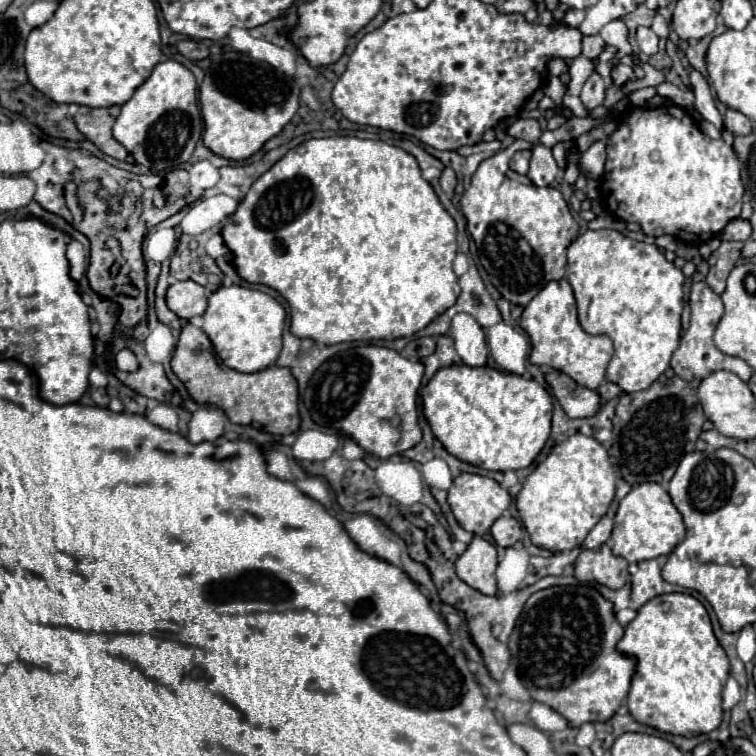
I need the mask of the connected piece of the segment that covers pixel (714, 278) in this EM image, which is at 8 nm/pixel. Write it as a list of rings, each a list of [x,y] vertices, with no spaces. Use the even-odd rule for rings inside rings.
[[[722,241],[722,245],[710,255],[710,273],[706,277],[706,283],[712,287],[714,293],[722,295],[726,289],[726,279],[732,271],[732,267],[740,261],[740,251],[744,243],[742,241]]]

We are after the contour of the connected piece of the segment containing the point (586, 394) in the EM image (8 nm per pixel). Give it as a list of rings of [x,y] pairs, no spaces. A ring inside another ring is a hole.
[[[560,371],[546,373],[546,383],[550,385],[552,393],[556,395],[556,399],[562,405],[562,409],[566,411],[566,415],[572,419],[592,417],[602,403],[596,391],[576,385],[576,381],[572,381],[568,375],[564,375]]]

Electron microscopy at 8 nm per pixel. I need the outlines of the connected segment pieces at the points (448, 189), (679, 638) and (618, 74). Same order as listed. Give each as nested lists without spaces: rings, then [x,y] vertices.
[[[446,167],[446,169],[442,171],[442,175],[440,175],[440,187],[442,187],[442,191],[444,191],[446,195],[452,195],[452,193],[454,193],[454,187],[456,187],[456,181],[458,181],[458,177],[456,177],[454,169]]]
[[[670,593],[660,595],[648,601],[638,609],[636,619],[632,619],[624,637],[616,645],[622,655],[636,659],[636,671],[632,677],[630,693],[628,693],[628,711],[630,715],[648,727],[654,727],[662,733],[682,735],[682,737],[698,737],[714,731],[722,721],[722,687],[728,679],[728,657],[724,649],[718,645],[710,617],[704,605],[688,595],[688,593]]]
[[[620,61],[612,67],[612,81],[614,81],[616,87],[622,87],[624,83],[634,81],[634,79],[636,79],[634,67],[630,67],[630,65],[626,65],[626,63],[620,63]]]

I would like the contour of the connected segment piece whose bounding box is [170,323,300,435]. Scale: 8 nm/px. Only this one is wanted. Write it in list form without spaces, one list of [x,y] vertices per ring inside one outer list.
[[[190,323],[180,333],[170,367],[196,403],[220,407],[232,423],[250,425],[272,435],[288,435],[298,431],[298,391],[296,381],[292,381],[288,369],[280,369],[274,365],[250,375],[228,369],[214,357],[212,343],[206,333]]]

